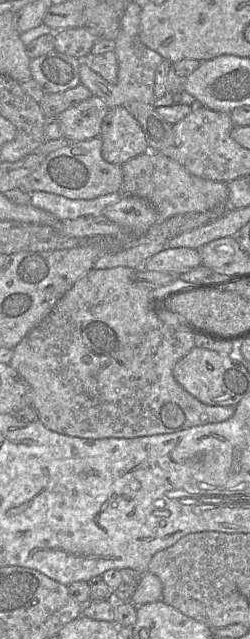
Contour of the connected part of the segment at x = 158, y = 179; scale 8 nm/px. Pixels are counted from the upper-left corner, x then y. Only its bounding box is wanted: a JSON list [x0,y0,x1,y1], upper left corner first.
[121,152,229,224]

